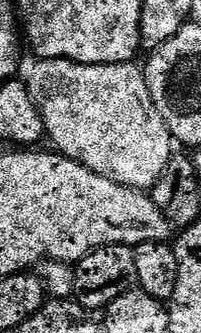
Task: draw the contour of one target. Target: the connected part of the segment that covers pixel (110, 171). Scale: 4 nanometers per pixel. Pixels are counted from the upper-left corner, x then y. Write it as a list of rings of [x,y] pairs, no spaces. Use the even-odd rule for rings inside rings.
[[[37,59],[34,64],[34,67],[29,71],[27,86],[35,105],[41,108],[41,116],[43,117],[43,125],[45,126],[48,142],[53,142],[57,146],[54,148],[65,158],[73,159],[75,162],[83,164],[89,171],[109,179],[112,183],[118,183],[121,187],[132,187],[134,191],[142,193],[152,192],[153,186],[159,181],[159,177],[163,177],[163,169],[167,169],[170,159],[175,154],[175,140],[172,137],[172,133],[168,131],[163,117],[156,111],[156,107],[152,103],[151,93],[145,84],[144,70],[133,61],[121,64],[81,64],[67,59]]]

